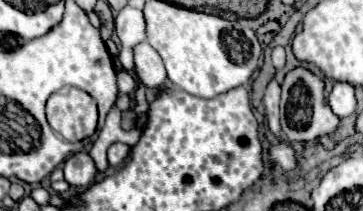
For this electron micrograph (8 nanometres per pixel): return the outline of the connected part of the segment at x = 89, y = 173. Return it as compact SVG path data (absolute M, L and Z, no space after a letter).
M76 152L64 162L64 178L70 186L88 188L94 182L96 174L98 174L98 168L90 158L90 154Z

